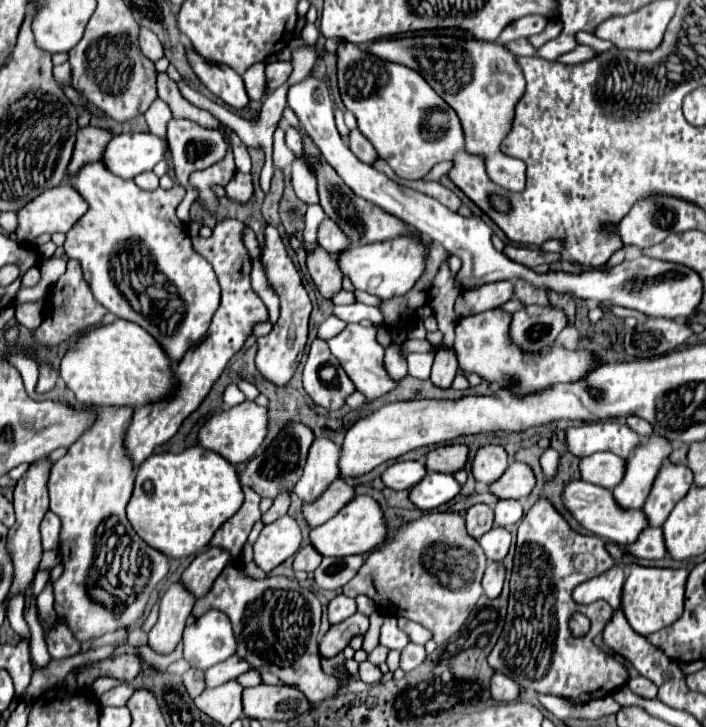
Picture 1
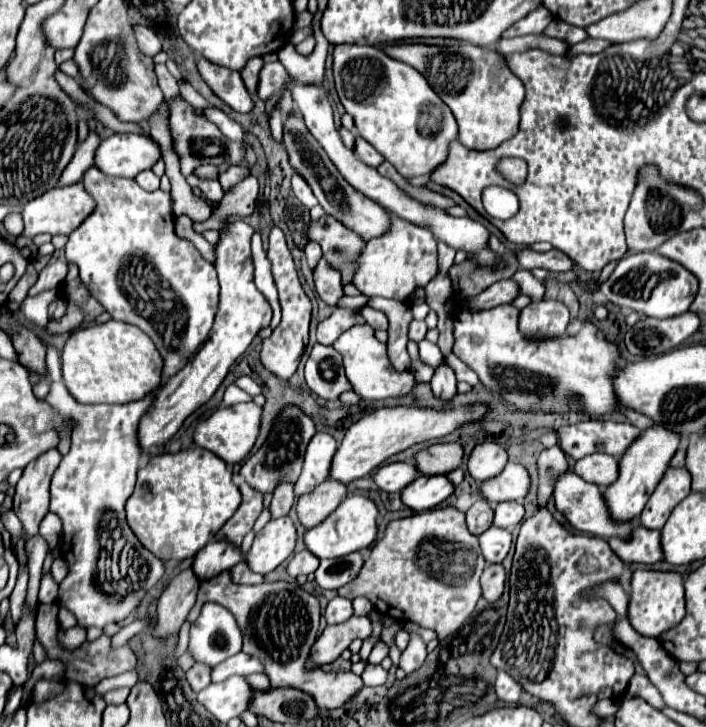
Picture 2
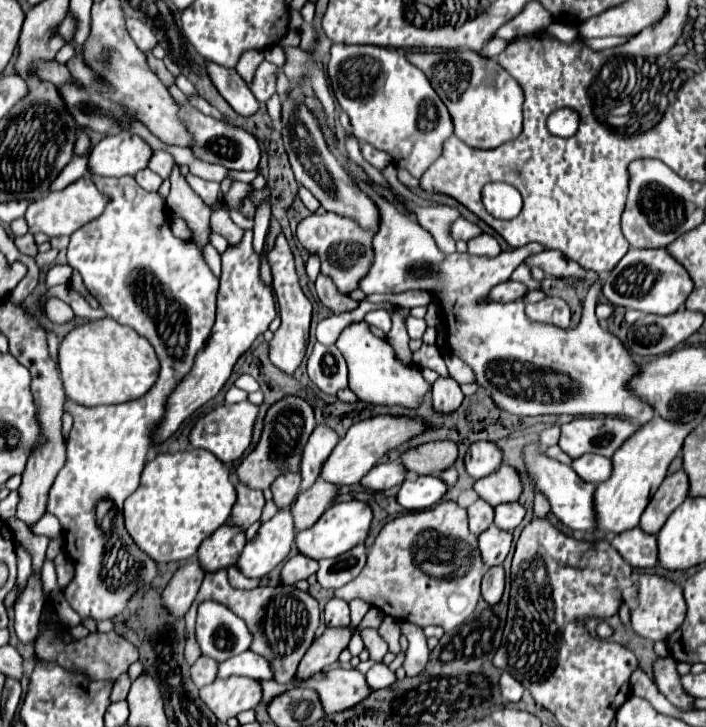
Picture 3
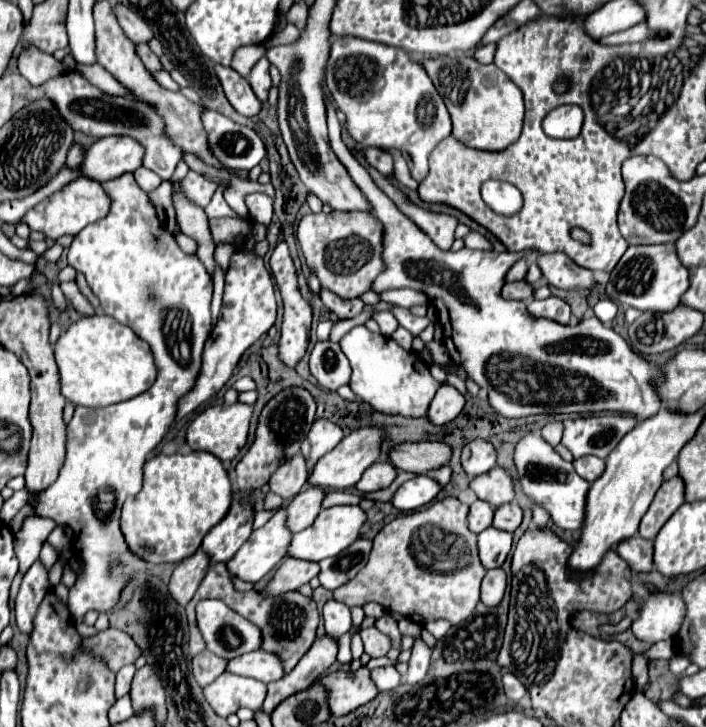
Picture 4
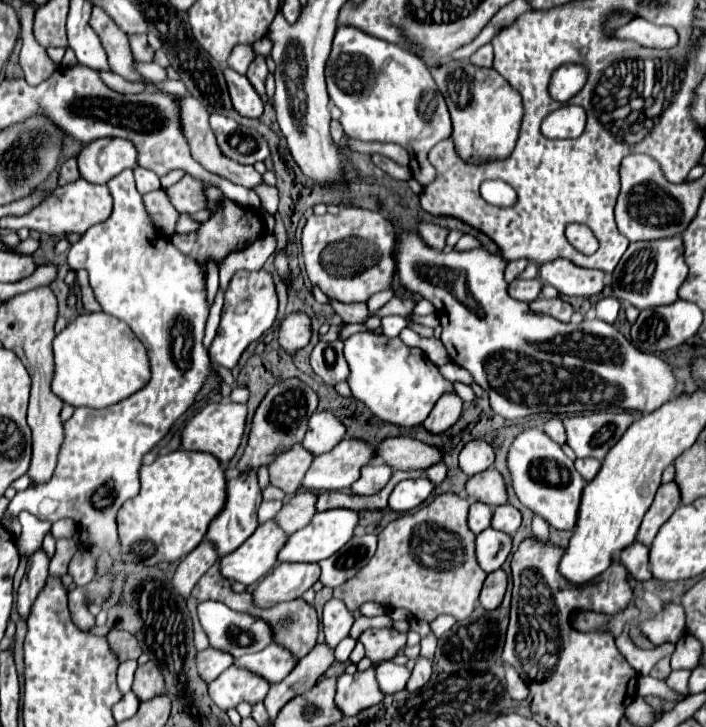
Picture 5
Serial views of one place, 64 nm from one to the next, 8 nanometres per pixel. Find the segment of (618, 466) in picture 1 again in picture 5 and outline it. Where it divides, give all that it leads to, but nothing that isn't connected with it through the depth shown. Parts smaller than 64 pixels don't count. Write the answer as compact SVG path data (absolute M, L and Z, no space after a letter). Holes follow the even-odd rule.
M584 458L584 460L576 460L574 464L576 464L576 468L578 468L580 476L582 476L586 482L594 480L594 476L598 474L598 470L600 470L600 466L602 466L602 462L600 462L600 460L596 460L596 458Z

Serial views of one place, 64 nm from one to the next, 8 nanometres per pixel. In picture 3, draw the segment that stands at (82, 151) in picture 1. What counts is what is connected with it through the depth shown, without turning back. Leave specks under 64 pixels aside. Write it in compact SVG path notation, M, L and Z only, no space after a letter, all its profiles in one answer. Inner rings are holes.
M74 156L72 162L64 168L64 172L52 182L50 190L62 190L62 188L66 188L74 180L82 178L86 172L88 172L88 156Z

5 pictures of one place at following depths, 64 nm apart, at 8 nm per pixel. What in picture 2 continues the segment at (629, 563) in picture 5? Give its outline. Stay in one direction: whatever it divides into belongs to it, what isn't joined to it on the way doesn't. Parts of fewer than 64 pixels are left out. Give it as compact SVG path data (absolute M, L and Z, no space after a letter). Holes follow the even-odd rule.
M644 526L634 528L634 534L628 540L610 538L610 548L622 562L654 564L664 556L660 530L648 530Z

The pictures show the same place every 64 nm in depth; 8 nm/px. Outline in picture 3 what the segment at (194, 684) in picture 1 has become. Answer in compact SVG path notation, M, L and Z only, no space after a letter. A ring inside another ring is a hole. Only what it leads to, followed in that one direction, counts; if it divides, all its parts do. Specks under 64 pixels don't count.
M200 656L200 658L194 662L194 666L190 668L192 682L194 682L198 688L214 682L214 678L216 678L216 668L218 668L216 662L206 660L206 656Z

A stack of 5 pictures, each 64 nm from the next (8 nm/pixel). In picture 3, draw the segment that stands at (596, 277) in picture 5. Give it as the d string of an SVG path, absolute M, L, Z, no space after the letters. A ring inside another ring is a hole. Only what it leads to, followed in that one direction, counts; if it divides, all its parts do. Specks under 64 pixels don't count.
M544 250L540 254L532 254L532 256L528 256L524 260L524 264L526 266L538 266L548 276L554 276L554 278L568 278L568 276L584 278L586 276L586 270L584 268L580 268L574 260L568 260L558 250Z

